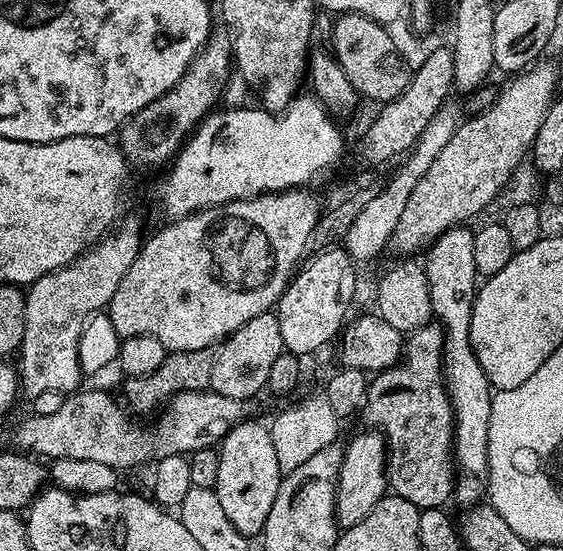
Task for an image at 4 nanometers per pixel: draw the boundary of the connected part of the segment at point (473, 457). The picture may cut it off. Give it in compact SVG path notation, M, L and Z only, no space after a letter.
M468 226L452 227L443 232L438 239L433 240L424 252L423 266L425 276L429 282L431 293L431 309L433 319L440 323L443 337L441 350L441 370L445 381L445 392L453 406L453 462L456 478L453 481L454 500L462 503L462 508L468 509L484 500L487 495L489 482L489 426L491 425L491 405L495 394L494 388L489 386L487 373L483 373L483 365L473 352L469 330L471 329L471 313L473 312L473 297L479 286L479 276L475 269L475 245L473 231Z

